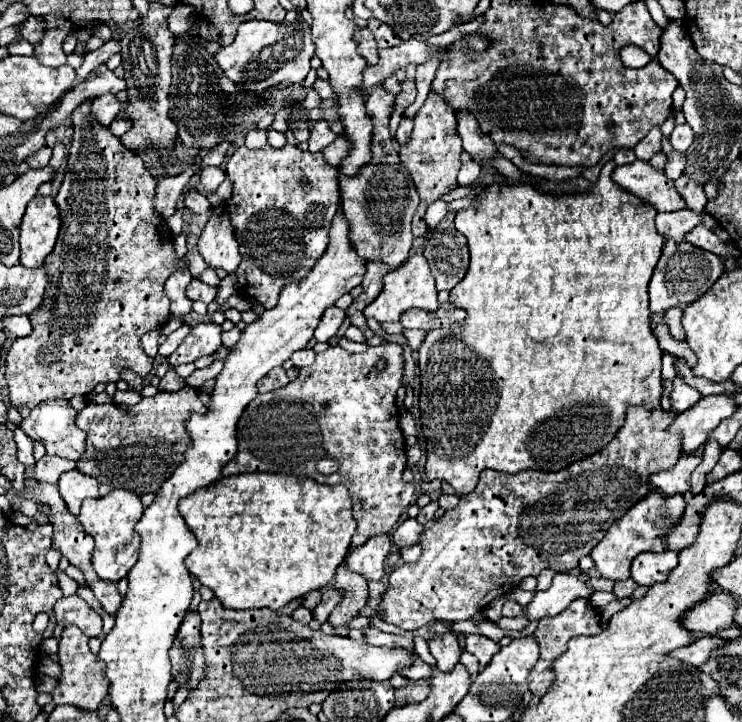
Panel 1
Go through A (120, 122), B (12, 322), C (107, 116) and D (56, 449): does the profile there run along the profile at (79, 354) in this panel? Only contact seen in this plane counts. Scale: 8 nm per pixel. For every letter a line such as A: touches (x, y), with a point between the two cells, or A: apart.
A: touches (112, 132)
B: touches (31, 331)
C: touches (95, 117)
D: touches (43, 401)

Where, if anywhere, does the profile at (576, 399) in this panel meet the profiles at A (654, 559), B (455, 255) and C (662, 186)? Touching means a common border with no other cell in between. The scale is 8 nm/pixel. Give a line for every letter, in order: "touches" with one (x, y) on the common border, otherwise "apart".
A: apart
B: touches (469, 256)
C: touches (630, 191)

